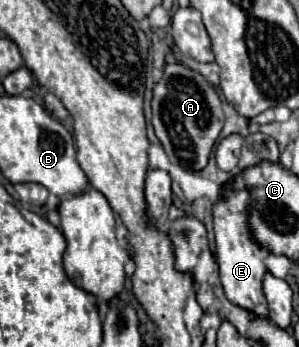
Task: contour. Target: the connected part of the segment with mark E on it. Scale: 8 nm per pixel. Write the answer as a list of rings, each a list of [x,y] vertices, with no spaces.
[[[249,190],[223,192],[213,204],[213,222],[215,222],[215,258],[219,264],[219,278],[225,290],[225,298],[239,308],[267,318],[267,300],[263,296],[263,274],[265,274],[265,256],[267,250],[257,246],[251,240],[247,228],[247,206],[249,206]]]

